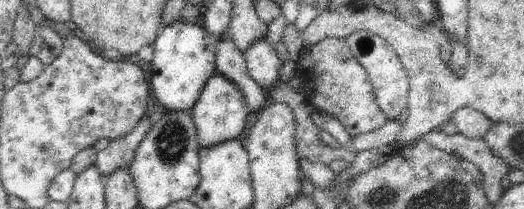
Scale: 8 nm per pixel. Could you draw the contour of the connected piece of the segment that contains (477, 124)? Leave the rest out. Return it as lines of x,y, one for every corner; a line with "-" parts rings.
471,107
457,109
449,121
443,123
439,130
451,136
464,134
470,139
483,139
485,133
494,125
488,116

